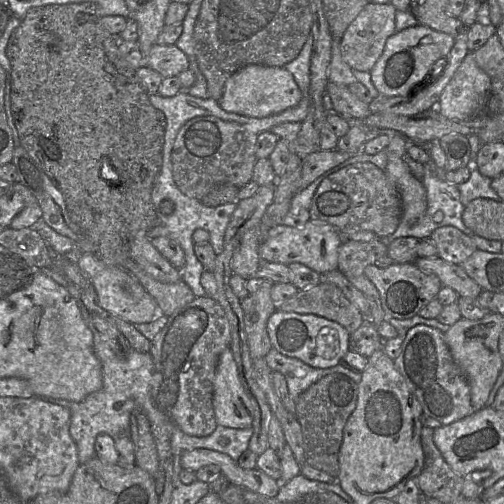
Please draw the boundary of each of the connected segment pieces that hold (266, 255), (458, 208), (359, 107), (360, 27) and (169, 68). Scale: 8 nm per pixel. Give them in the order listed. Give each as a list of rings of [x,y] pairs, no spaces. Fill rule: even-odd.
[[[309,220],[302,226],[291,227],[283,224],[272,228],[261,242],[258,253],[262,261],[282,263],[301,263],[319,274],[338,267],[338,252],[342,242],[339,231],[323,221]]]
[[[429,161],[427,164],[424,165],[425,167],[425,175],[422,179],[422,183],[426,188],[426,193],[427,193],[427,209],[425,212],[424,217],[416,224],[414,225],[406,225],[405,223],[400,223],[396,231],[390,235],[387,239],[381,239],[381,240],[386,240],[387,245],[389,242],[393,241],[394,239],[401,238],[401,237],[414,237],[418,240],[424,239],[424,238],[430,238],[431,234],[433,233],[434,230],[436,230],[439,227],[442,226],[454,226],[463,233],[469,235],[473,242],[475,243],[476,247],[478,250],[483,250],[491,253],[500,253],[502,252],[502,241],[499,240],[489,240],[485,239],[481,236],[478,236],[474,234],[469,228],[466,227],[466,225],[463,223],[462,220],[462,214],[465,209],[465,205],[463,205],[460,201],[460,191],[458,189],[459,184],[452,184],[450,182],[447,182],[444,179],[444,170],[439,170],[434,163],[434,161]]]
[[[328,81],[326,93],[330,98],[334,113],[340,114],[343,118],[363,118],[370,115],[369,104],[353,94],[348,89],[348,86],[338,85]]]
[[[368,3],[353,22],[347,27],[340,41],[340,49],[343,60],[354,70],[370,71],[383,53],[387,39],[396,32],[395,14],[396,8],[392,3],[377,4]]]
[[[155,43],[145,56],[145,66],[155,70],[163,78],[167,78],[179,76],[180,73],[189,69],[189,60],[175,44]]]

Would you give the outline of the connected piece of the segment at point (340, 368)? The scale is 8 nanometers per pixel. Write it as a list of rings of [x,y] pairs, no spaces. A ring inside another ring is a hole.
[[[274,348],[264,358],[272,371],[278,371],[285,377],[289,397],[293,401],[296,401],[303,391],[326,375],[345,374],[358,384],[362,378],[361,373],[348,370],[341,364],[331,368],[314,368],[297,358],[285,356]]]

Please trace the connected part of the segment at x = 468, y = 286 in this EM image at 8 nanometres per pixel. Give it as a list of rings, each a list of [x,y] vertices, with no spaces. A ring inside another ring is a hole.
[[[439,256],[417,258],[414,263],[421,271],[437,276],[442,285],[452,288],[458,297],[478,298],[482,292],[460,265],[448,263]]]

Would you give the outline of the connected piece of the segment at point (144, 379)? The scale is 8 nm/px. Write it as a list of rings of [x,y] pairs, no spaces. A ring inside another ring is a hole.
[[[74,285],[68,286],[69,293],[79,302],[82,316],[93,332],[94,353],[101,363],[102,387],[100,390],[87,395],[82,401],[72,402],[65,399],[46,399],[51,403],[67,408],[71,415],[69,434],[74,440],[80,464],[86,463],[96,456],[94,444],[98,435],[107,434],[116,439],[128,436],[130,416],[133,411],[142,411],[151,426],[166,426],[172,421],[158,410],[151,397],[151,378],[153,374],[153,360],[150,352],[138,352],[129,348],[125,356],[117,356],[109,343],[102,340],[94,327],[86,307],[81,300],[81,290]]]

